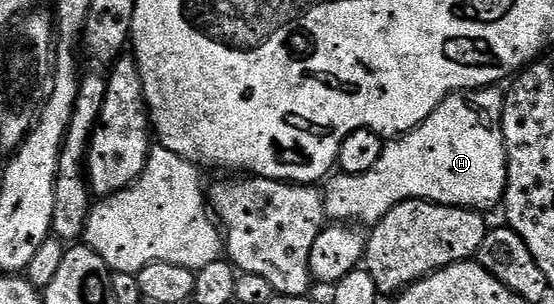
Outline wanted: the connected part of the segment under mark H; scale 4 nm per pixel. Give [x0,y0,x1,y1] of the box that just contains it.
[325,88,506,224]

